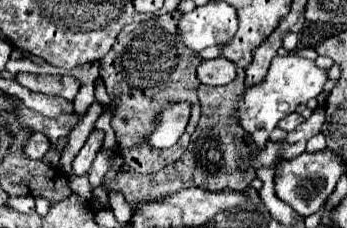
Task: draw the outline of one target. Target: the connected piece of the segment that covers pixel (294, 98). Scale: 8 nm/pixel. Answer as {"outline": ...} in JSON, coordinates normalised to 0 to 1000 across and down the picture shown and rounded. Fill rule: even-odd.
{"outline":[[[856,237],[793,246],[764,333],[764,360],[752,360],[752,377],[729,377],[706,395],[700,447],[689,456],[689,491],[683,491],[695,553],[729,596],[741,649],[764,658],[775,623],[775,588],[798,553],[798,535],[833,509],[839,491],[850,491],[862,456],[885,456],[896,430],[914,430],[931,404],[942,351],[948,351],[948,307],[919,298],[908,263]]]}

